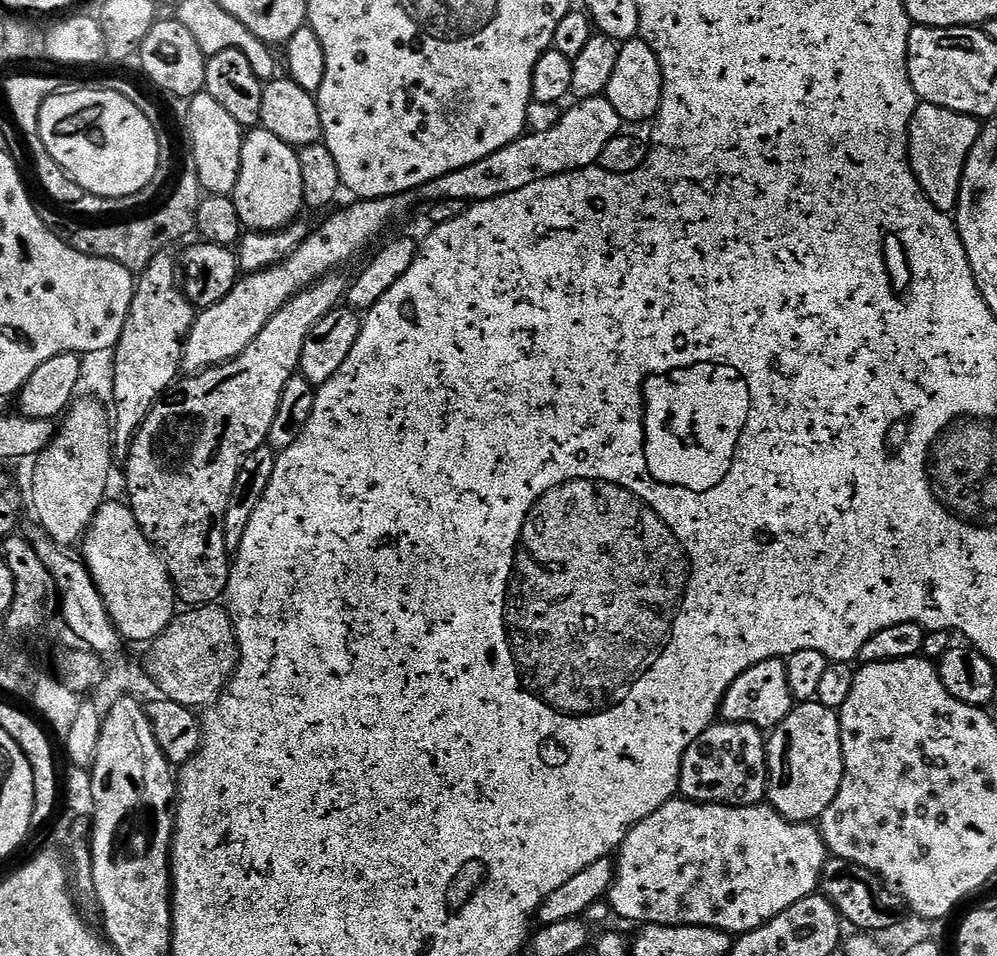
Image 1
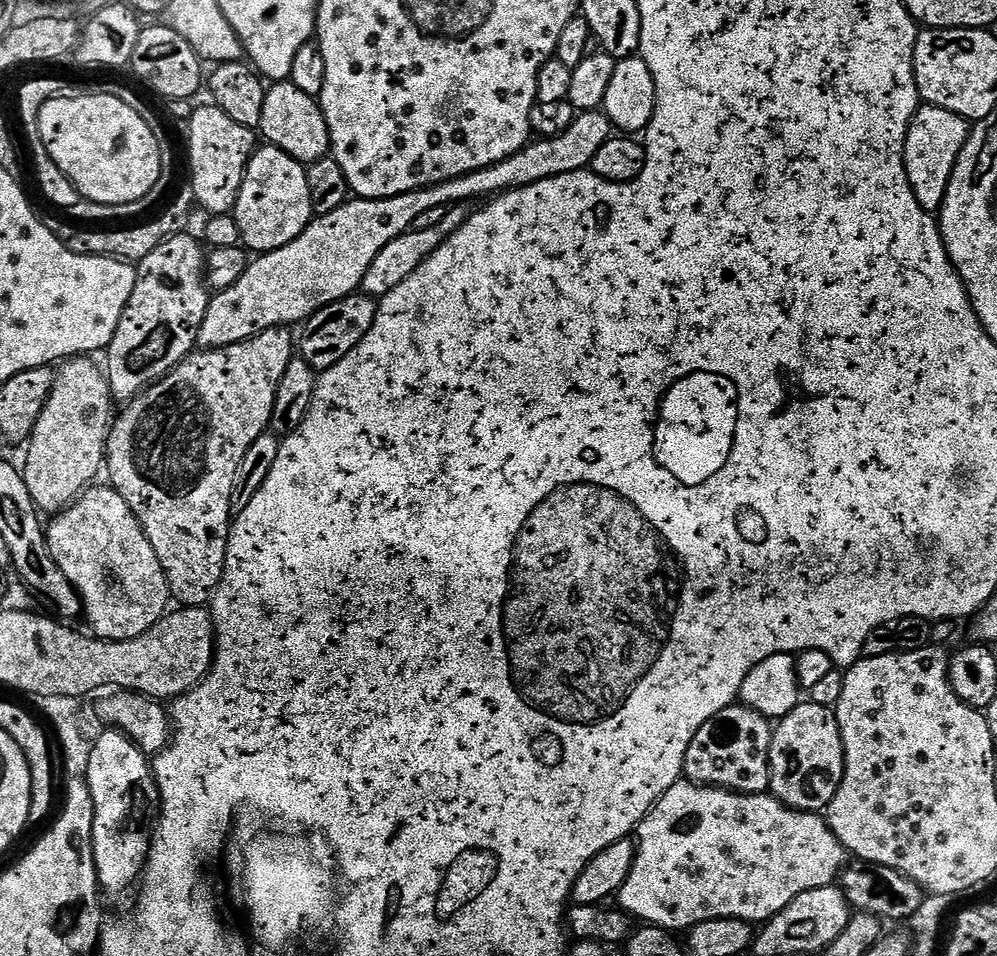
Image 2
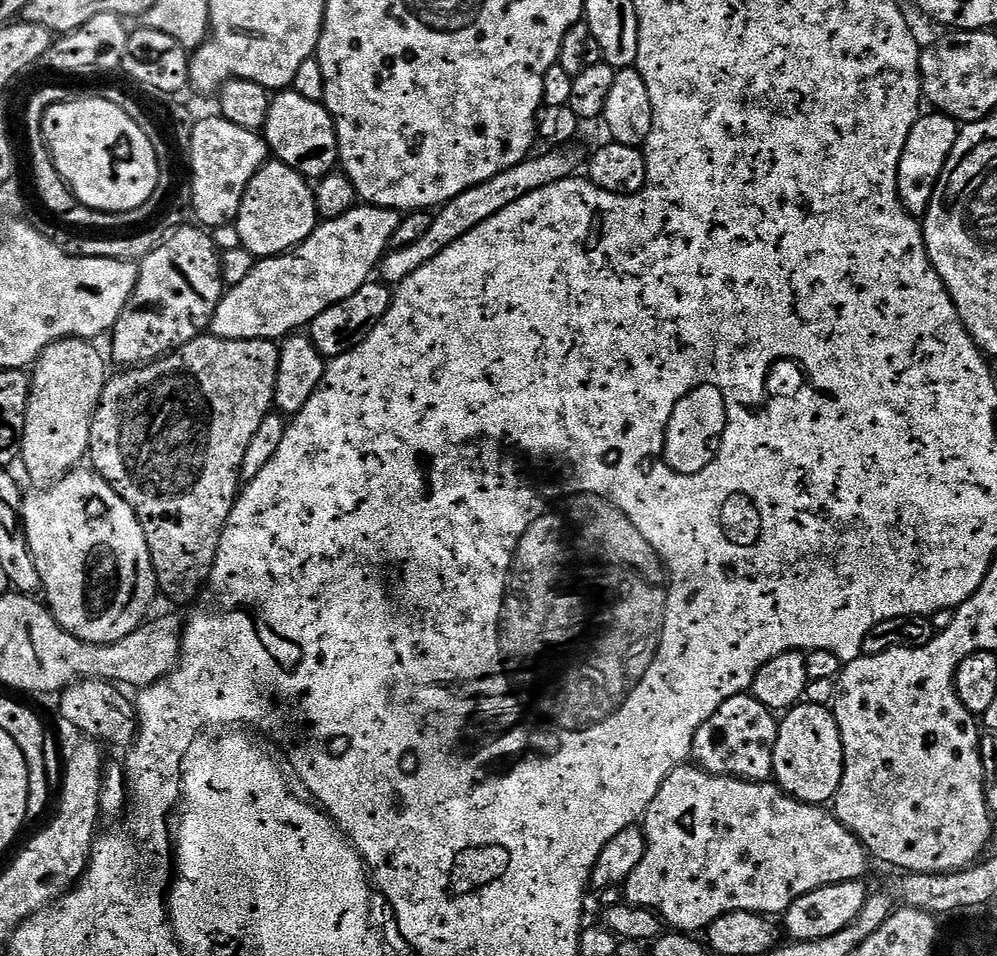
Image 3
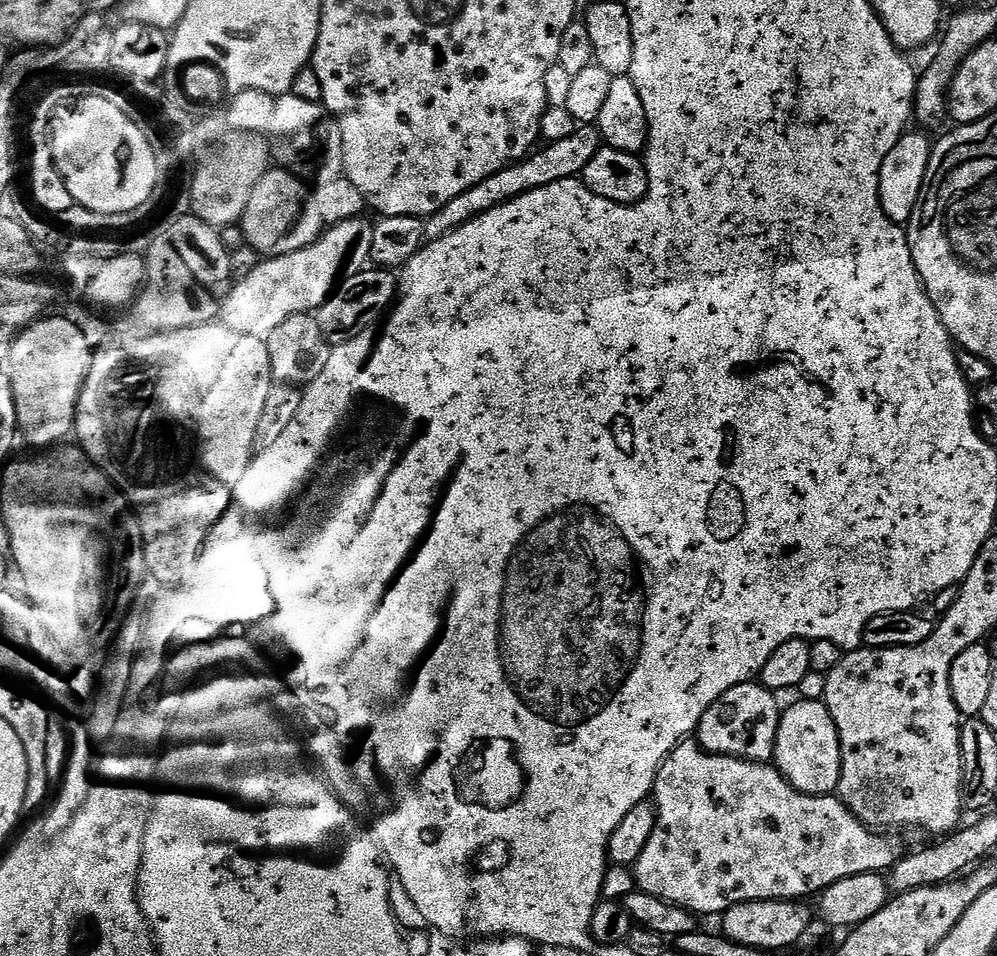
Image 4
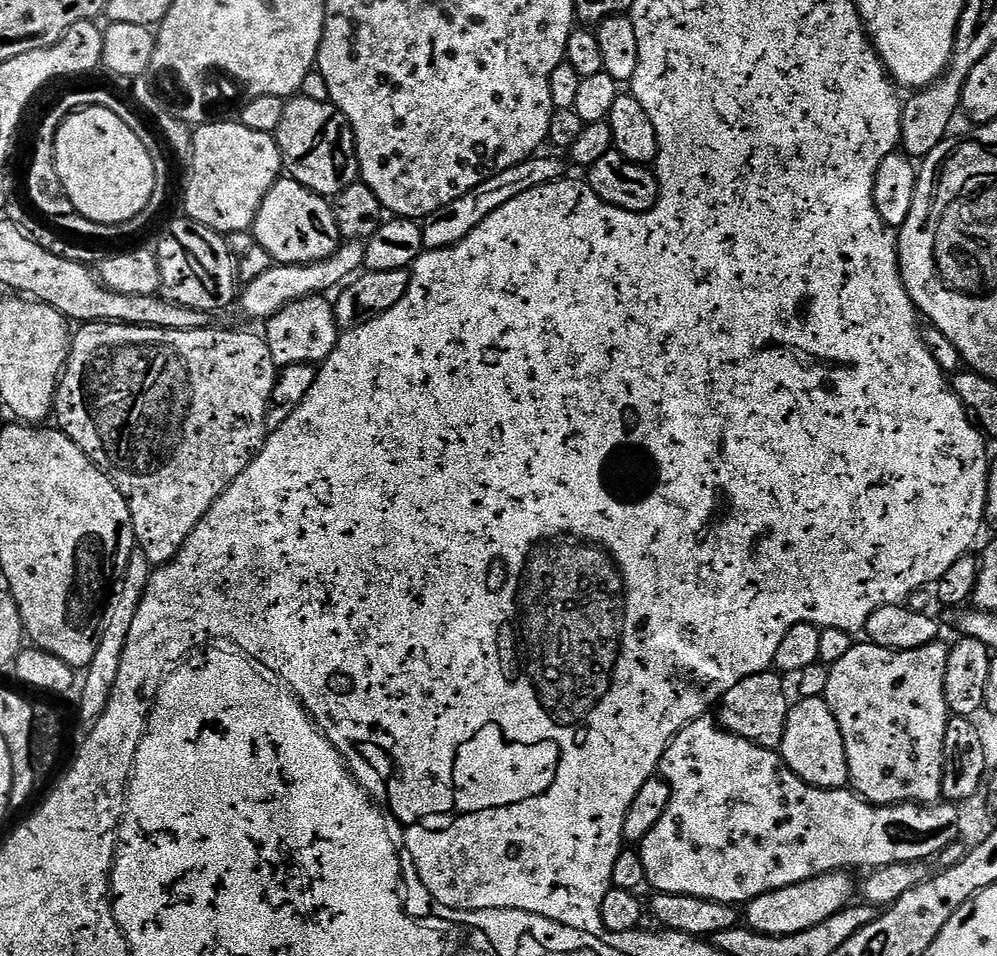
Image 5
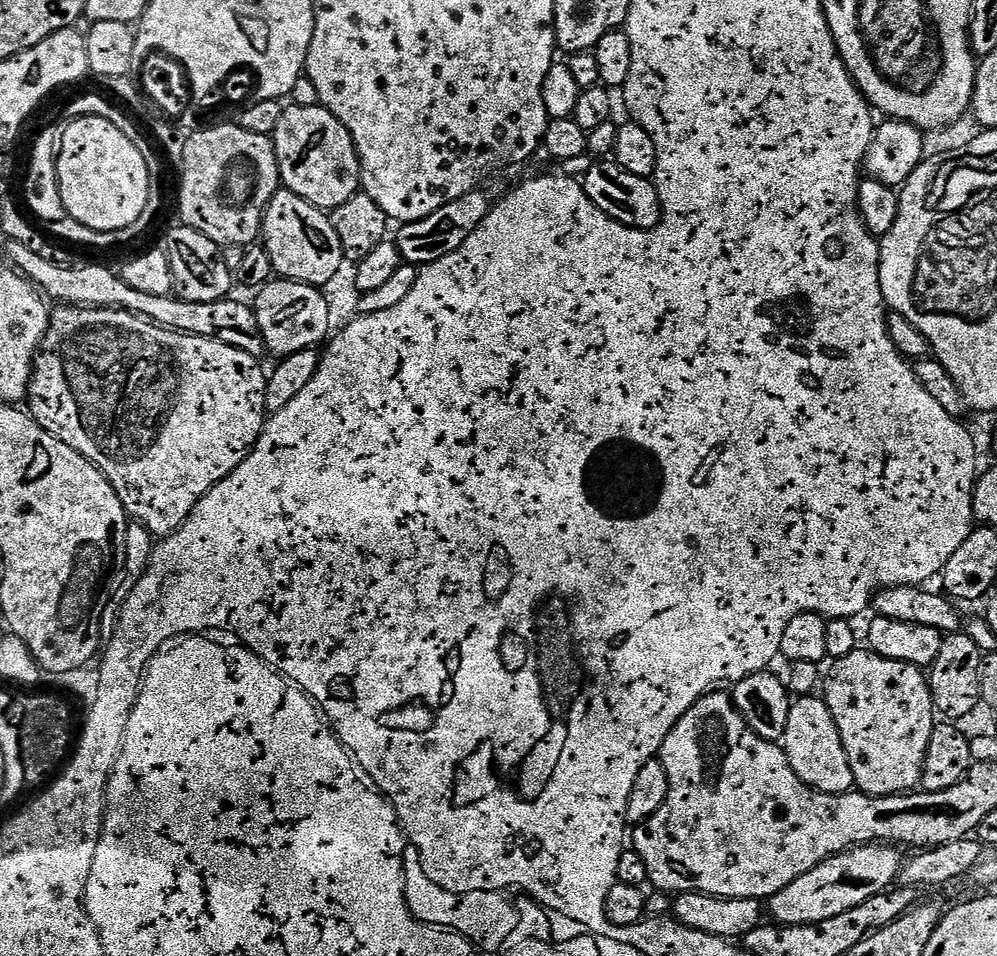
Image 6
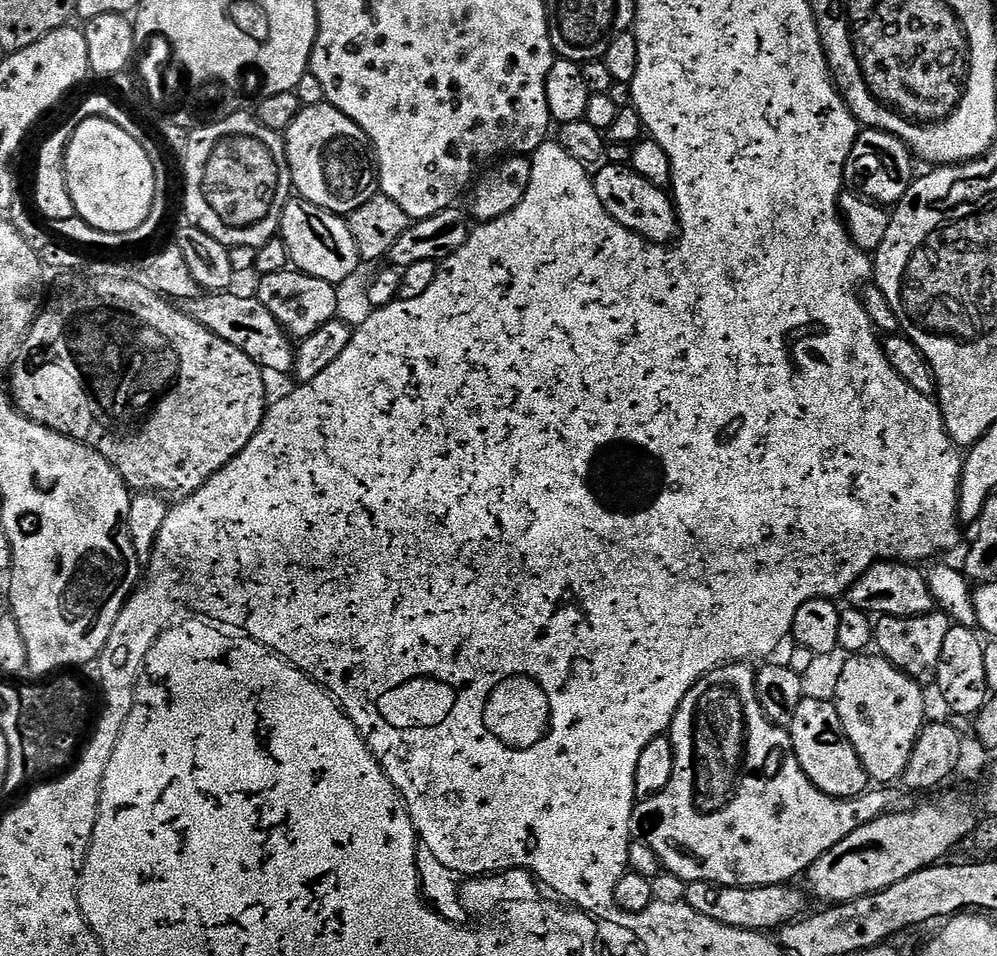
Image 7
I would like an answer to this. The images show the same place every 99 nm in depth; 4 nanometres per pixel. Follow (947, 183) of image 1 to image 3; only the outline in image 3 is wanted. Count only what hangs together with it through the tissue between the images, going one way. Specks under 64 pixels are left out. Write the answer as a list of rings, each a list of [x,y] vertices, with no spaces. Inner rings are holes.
[[[935,110],[921,115],[910,130],[910,138],[906,138],[906,146],[902,150],[902,158],[898,166],[898,194],[904,203],[904,209],[920,218],[927,212],[936,184],[940,181],[942,170],[950,158],[950,150],[954,150],[954,142],[958,138],[960,128],[957,121],[943,112]]]

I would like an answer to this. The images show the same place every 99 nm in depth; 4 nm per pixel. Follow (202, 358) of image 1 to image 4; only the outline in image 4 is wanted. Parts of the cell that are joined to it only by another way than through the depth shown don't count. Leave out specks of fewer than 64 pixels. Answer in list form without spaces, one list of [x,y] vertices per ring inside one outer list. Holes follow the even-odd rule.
[[[371,219],[347,220],[341,224],[331,225],[321,232],[317,240],[302,250],[294,250],[285,256],[261,259],[259,261],[261,264],[257,268],[250,269],[233,288],[231,285],[227,289],[224,302],[220,305],[219,319],[223,327],[238,334],[266,338],[274,330],[278,330],[278,326],[282,326],[286,318],[315,313],[316,309],[322,307],[336,291],[338,285],[345,279],[346,273],[361,271],[371,261],[373,242],[374,224]]]

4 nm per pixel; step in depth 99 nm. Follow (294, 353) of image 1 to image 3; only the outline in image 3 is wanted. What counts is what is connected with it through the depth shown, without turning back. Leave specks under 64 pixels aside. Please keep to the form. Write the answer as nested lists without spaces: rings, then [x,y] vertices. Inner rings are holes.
[[[201,334],[188,344],[151,364],[141,364],[120,370],[116,377],[109,379],[104,385],[104,393],[100,396],[100,404],[96,413],[92,415],[92,442],[90,445],[90,464],[99,472],[109,484],[113,485],[116,493],[126,501],[140,517],[140,525],[146,534],[148,549],[152,555],[152,565],[155,567],[157,587],[159,591],[178,600],[192,597],[200,588],[203,589],[212,574],[213,564],[216,561],[216,548],[220,544],[220,534],[224,531],[224,524],[236,497],[242,488],[240,467],[248,456],[248,447],[252,439],[260,432],[268,411],[273,411],[276,399],[276,371],[280,349],[271,340],[223,340],[221,336]]]

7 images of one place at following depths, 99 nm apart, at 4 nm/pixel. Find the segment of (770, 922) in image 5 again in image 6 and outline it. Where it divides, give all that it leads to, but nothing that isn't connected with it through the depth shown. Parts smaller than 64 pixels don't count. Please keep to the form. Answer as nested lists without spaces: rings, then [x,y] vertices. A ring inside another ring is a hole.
[[[887,842],[857,844],[836,856],[826,858],[814,870],[794,878],[790,886],[782,886],[766,904],[772,911],[771,919],[778,924],[814,924],[835,918],[843,911],[851,910],[874,894],[887,892],[897,883],[902,867],[901,849]]]

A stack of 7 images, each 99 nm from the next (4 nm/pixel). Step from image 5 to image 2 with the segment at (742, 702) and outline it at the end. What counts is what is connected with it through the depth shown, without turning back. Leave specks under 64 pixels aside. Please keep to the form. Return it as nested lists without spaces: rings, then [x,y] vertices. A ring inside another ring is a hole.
[[[733,706],[722,710],[698,734],[694,734],[694,742],[690,742],[690,750],[686,750],[684,776],[691,783],[702,784],[710,788],[727,788],[729,792],[738,792],[745,796],[755,796],[769,791],[772,782],[772,767],[768,759],[772,749],[774,728],[768,717],[755,712],[753,708]]]

